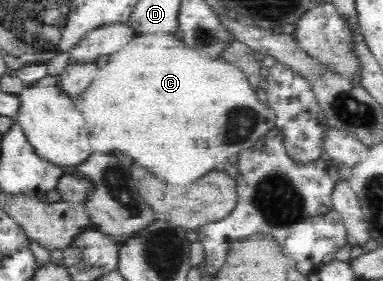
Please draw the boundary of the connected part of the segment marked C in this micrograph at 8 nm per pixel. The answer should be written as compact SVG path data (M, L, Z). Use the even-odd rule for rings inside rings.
M142 35L141 37L134 37L130 42L124 44L120 50L109 55L107 64L99 68L98 76L94 77L94 82L91 82L84 94L82 94L82 104L78 108L85 118L93 152L104 154L104 152L112 150L122 150L128 158L136 158L140 166L148 168L158 180L162 180L166 184L164 196L162 196L162 202L160 203L164 204L166 202L169 205L172 204L172 192L176 192L176 188L188 188L188 183L206 176L220 162L225 163L230 156L238 155L243 150L252 148L267 132L270 132L275 127L276 120L274 109L266 103L264 96L253 88L251 81L248 80L246 73L238 64L232 64L231 61L224 59L222 56L198 56L198 50L194 50L190 46L182 39L176 39L174 35ZM180 46L186 46L188 50L192 50L192 54L190 56L182 56L180 54Z

